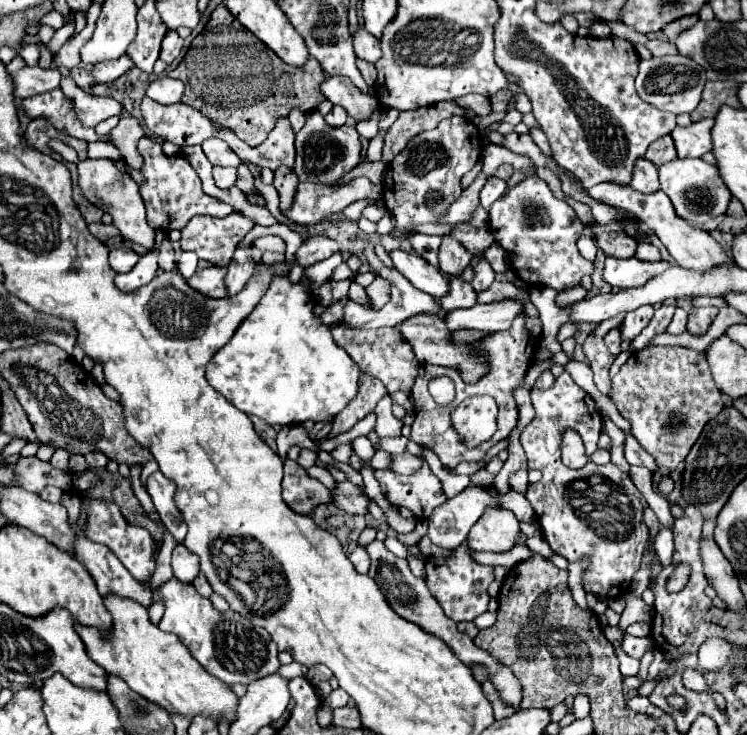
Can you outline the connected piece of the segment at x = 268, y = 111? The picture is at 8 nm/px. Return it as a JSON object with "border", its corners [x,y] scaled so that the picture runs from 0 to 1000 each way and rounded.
{"border":[[[299,5],[282,16],[274,41],[256,57],[248,79],[226,103],[248,114],[248,141],[285,161],[290,171],[307,171],[333,199],[347,199],[357,188],[371,158],[384,158],[392,144],[414,152],[435,133],[427,122],[435,101],[419,76],[400,93],[382,87],[339,44],[325,38]]]}

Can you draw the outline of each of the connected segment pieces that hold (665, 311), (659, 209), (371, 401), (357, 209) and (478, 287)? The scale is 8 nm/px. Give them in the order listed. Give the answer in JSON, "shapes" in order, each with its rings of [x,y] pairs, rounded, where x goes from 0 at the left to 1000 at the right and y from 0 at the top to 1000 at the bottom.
{"shapes":[[[[890,411],[882,422],[877,422],[877,430],[874,430],[871,438],[863,444],[863,449],[845,465],[842,476],[845,476],[845,473],[847,473],[850,479],[853,479],[853,476],[861,476],[863,471],[869,471],[869,465],[871,465],[877,457],[893,452],[893,444],[896,444],[896,438],[898,438],[898,433],[901,433],[901,424],[904,424],[904,414],[901,414],[901,411]]],[[[807,248],[807,250],[799,250],[799,253],[788,256],[788,264],[791,264],[791,269],[797,269],[802,275],[810,275],[821,283],[831,283],[831,286],[839,286],[839,288],[850,291],[858,305],[869,307],[882,321],[882,327],[888,329],[888,335],[896,340],[896,346],[901,348],[901,354],[909,362],[941,367],[941,365],[949,365],[949,362],[954,365],[954,359],[965,359],[965,354],[976,354],[973,346],[968,343],[968,337],[952,324],[952,318],[946,313],[928,310],[928,307],[920,305],[920,299],[906,294],[896,267],[888,259],[880,259],[874,264],[861,264],[861,261],[847,259],[842,250]]],[[[483,506],[481,512],[481,533],[478,539],[465,550],[465,555],[459,561],[454,561],[448,566],[448,585],[443,582],[440,596],[454,593],[459,588],[467,588],[483,569],[489,569],[494,561],[502,558],[505,547],[518,536],[515,525],[510,522],[510,517]]],[[[481,272],[481,275],[473,275],[470,280],[465,280],[459,286],[459,297],[462,299],[470,299],[470,302],[481,302],[486,283],[494,280],[494,278],[513,278],[513,272],[505,272],[505,275],[502,272]]],[[[639,359],[636,362],[636,381],[633,381],[633,392],[636,397],[647,397],[652,395],[663,381],[663,370],[655,359]]]]}

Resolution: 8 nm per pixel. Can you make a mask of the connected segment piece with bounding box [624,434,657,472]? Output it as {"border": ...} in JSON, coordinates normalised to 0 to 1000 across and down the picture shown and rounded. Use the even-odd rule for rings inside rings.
{"border":[[[837,590],[835,619],[845,634],[866,634],[869,639],[880,642],[880,634],[874,631],[874,623],[847,596],[847,590]]]}

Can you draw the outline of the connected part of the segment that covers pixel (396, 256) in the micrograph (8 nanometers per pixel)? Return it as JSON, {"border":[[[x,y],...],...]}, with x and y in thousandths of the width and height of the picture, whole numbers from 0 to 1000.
{"border":[[[523,340],[521,351],[526,354],[526,362],[561,395],[577,400],[580,405],[590,405],[598,397],[598,381],[590,376],[585,365],[580,365],[572,354],[553,343],[542,340]]]}

